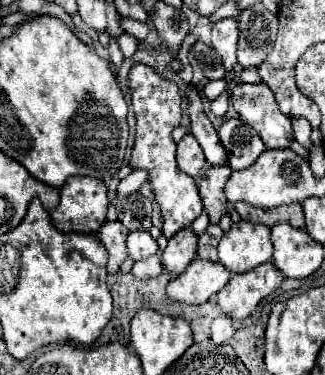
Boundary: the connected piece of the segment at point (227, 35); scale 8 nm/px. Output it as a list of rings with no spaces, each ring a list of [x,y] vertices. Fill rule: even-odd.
[[[224,18],[212,24],[212,46],[224,60],[226,72],[236,64],[236,42],[238,42],[238,22],[234,18]]]

